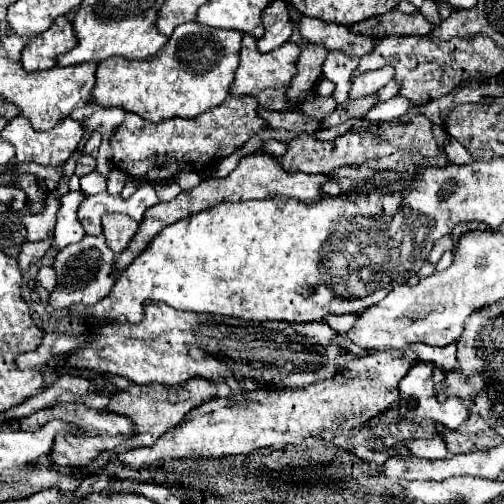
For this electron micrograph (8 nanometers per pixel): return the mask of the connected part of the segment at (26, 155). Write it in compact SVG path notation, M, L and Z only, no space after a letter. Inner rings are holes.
M15 117L7 123L7 127L3 129L3 139L9 141L11 145L15 145L17 155L15 159L19 163L39 163L39 165L63 165L73 151L77 149L77 143L83 137L83 129L79 121L73 119L63 119L61 123L57 123L53 129L49 131L35 131L31 127L31 123L27 123L27 119L23 117Z

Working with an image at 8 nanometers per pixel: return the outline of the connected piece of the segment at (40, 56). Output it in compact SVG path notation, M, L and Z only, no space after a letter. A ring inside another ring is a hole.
M67 17L55 19L55 23L41 35L33 37L23 53L21 53L21 65L27 73L51 69L55 65L57 55L67 53L71 47L75 47L77 39L73 35L71 21Z

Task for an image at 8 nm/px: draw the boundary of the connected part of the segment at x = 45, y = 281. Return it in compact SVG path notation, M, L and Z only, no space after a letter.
M41 267L37 273L37 283L41 287L45 287L47 291L55 291L57 289L57 273L53 271L53 267Z

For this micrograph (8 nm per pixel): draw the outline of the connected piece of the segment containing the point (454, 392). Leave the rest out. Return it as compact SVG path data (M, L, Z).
M461 371L446 372L445 383L445 390L436 395L439 402L445 401L449 396L455 396L461 399L473 399L487 385L483 375L465 377Z

